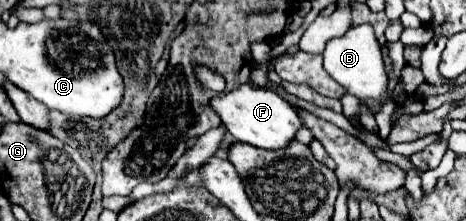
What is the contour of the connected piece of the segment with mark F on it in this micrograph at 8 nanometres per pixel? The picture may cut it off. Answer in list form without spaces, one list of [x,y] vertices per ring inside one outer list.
[[[253,82],[235,84],[235,88],[229,90],[227,94],[221,92],[217,96],[213,96],[209,100],[209,106],[217,112],[217,116],[221,118],[221,124],[227,128],[227,132],[233,138],[237,138],[239,142],[257,146],[257,148],[265,148],[265,150],[275,150],[275,148],[287,146],[303,124],[301,118],[297,116],[295,108],[287,100],[277,96],[273,90],[255,86]]]

